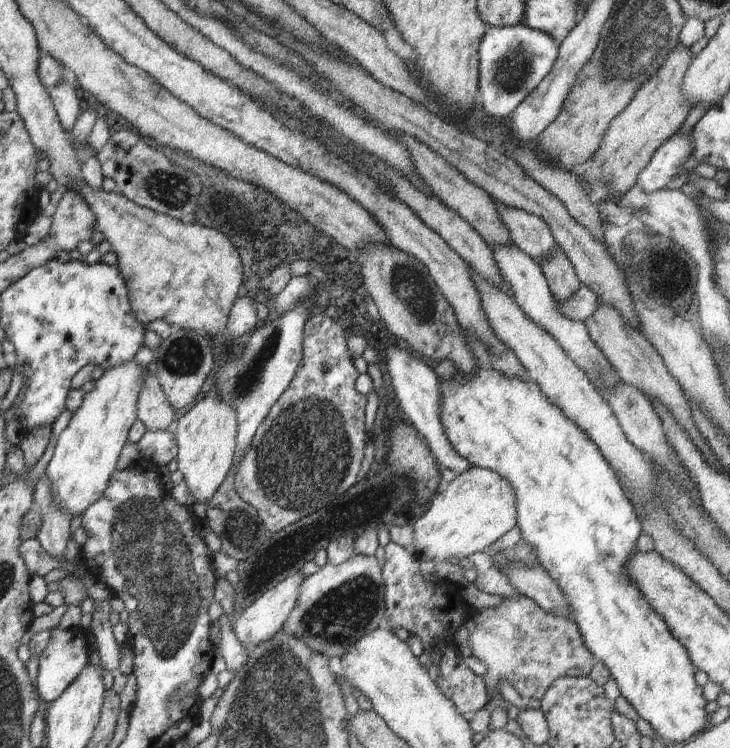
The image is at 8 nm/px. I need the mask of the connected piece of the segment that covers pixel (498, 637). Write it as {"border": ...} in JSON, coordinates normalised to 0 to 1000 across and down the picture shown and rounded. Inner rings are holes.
{"border":[[[718,795],[707,799],[689,799],[692,802],[682,813],[656,816],[649,845],[636,848],[647,866],[647,877],[659,882],[667,890],[667,897],[660,906],[664,909],[668,930],[685,930],[682,912],[693,909],[719,936],[726,933],[741,936],[751,917],[764,905],[807,904],[808,896],[821,882],[803,866],[792,836],[784,828],[748,818],[738,811],[738,807]]]}

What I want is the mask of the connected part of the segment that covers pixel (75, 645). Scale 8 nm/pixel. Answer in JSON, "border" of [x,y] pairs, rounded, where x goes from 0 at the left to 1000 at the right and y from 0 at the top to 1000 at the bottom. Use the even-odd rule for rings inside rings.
{"border":[[[82,838],[70,840],[68,856],[64,865],[53,874],[52,902],[49,910],[49,924],[56,934],[70,940],[77,936],[90,922],[96,913],[108,905],[115,890],[122,885],[123,872],[121,870],[122,853],[110,838],[88,842]]]}

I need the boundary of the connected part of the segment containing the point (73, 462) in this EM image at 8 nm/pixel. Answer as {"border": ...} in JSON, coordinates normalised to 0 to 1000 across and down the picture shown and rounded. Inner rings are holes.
{"border":[[[178,480],[144,495],[81,580],[62,632],[75,672],[88,678],[97,693],[112,687],[141,662],[151,635],[160,626],[166,602],[175,592],[177,575],[188,560],[189,528],[205,493],[208,489],[196,491]]]}

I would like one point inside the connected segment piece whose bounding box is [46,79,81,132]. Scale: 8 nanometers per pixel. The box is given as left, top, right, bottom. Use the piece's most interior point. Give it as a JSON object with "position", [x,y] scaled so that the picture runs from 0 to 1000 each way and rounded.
{"position":[88,128]}

